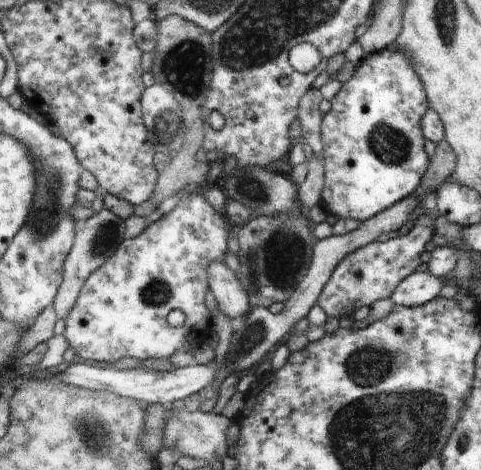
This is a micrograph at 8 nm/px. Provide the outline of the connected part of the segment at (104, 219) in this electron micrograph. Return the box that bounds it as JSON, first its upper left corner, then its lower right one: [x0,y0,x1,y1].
[53,209,125,319]

